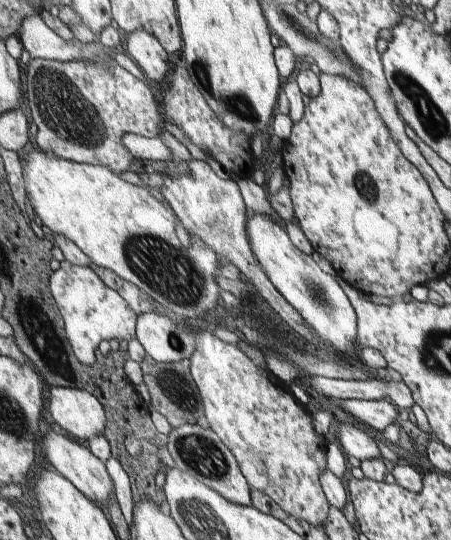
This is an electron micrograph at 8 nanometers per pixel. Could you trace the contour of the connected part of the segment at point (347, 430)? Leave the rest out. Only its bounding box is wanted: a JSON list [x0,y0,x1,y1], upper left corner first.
[335,422,382,461]

